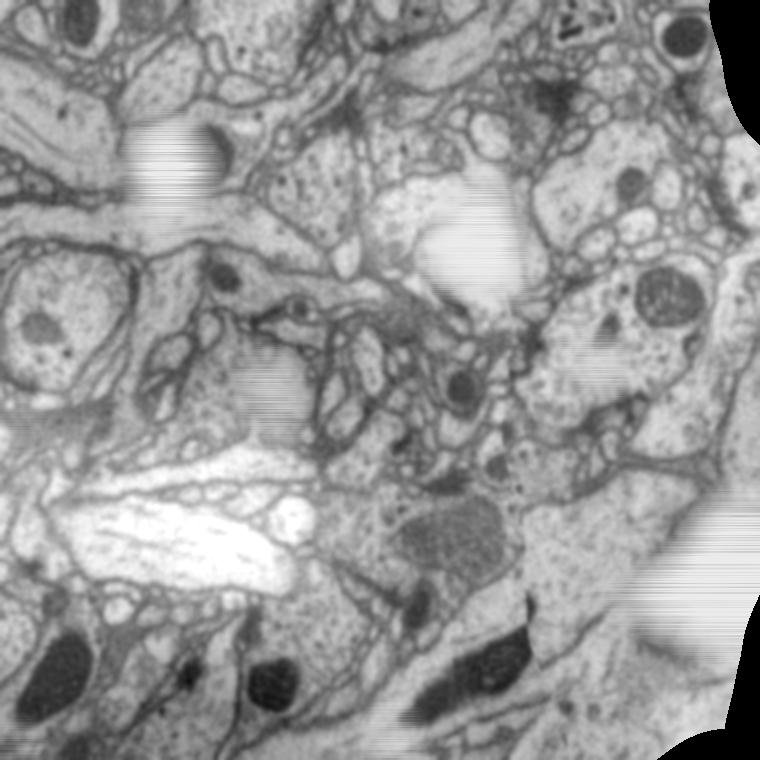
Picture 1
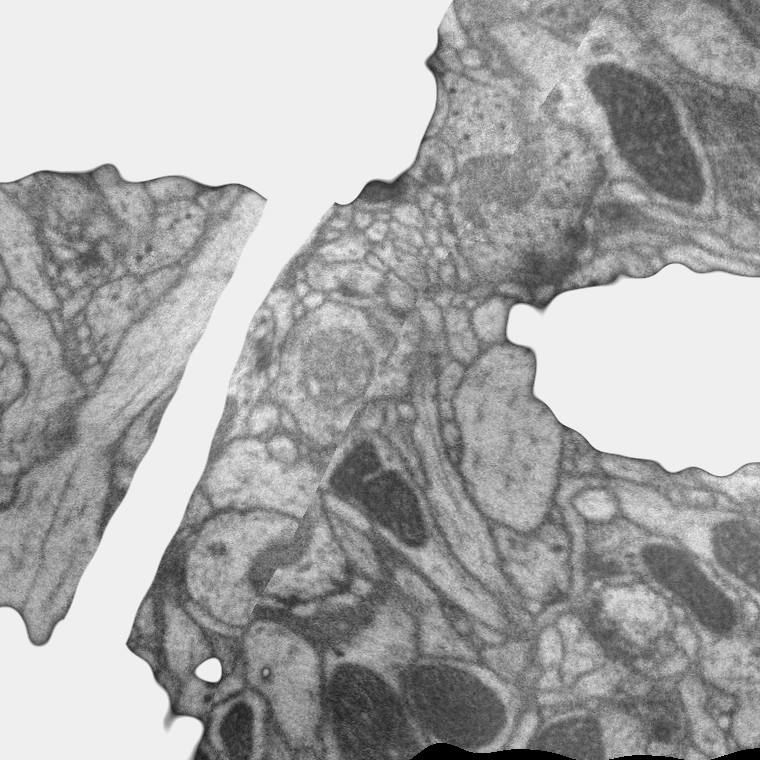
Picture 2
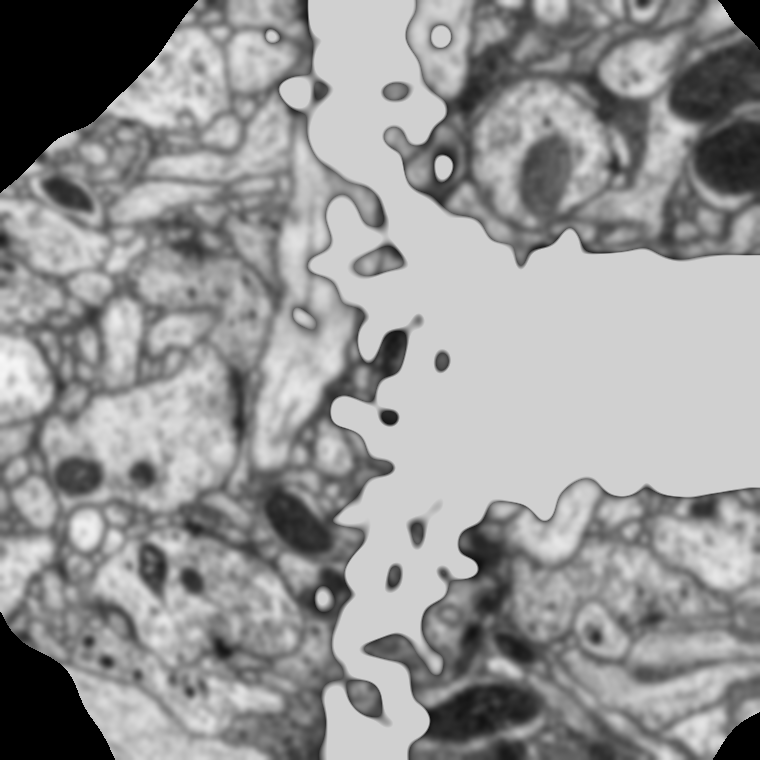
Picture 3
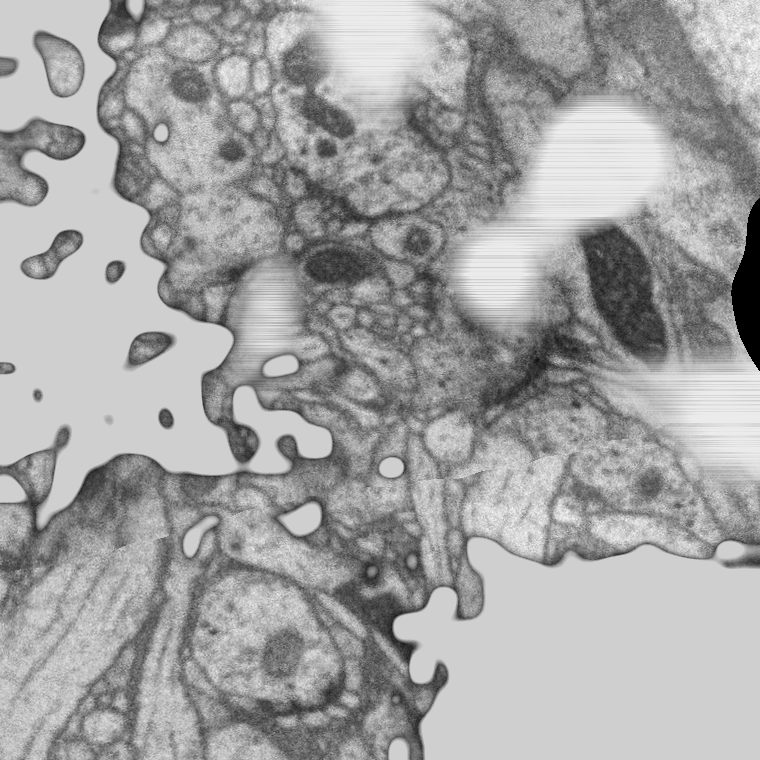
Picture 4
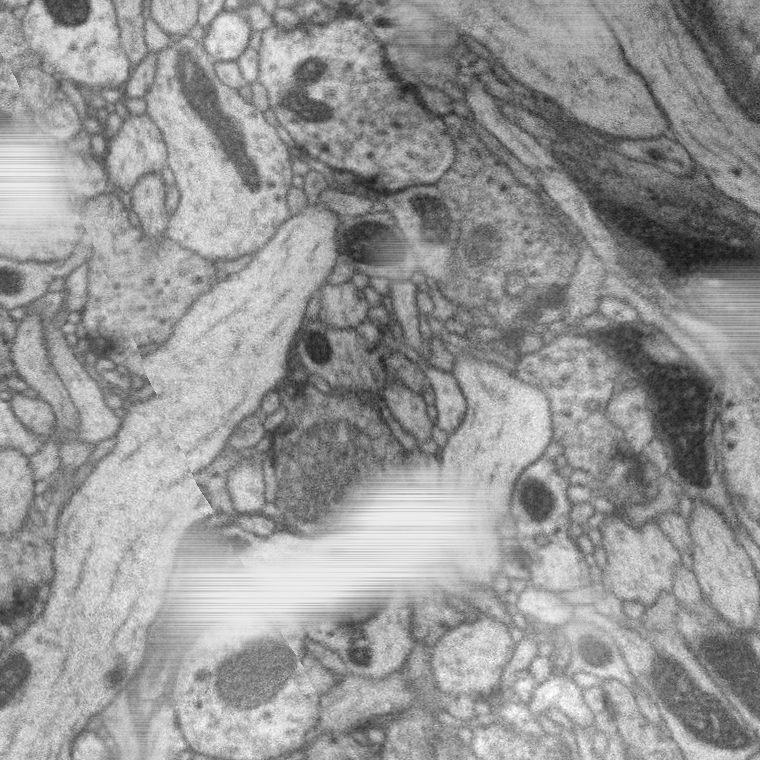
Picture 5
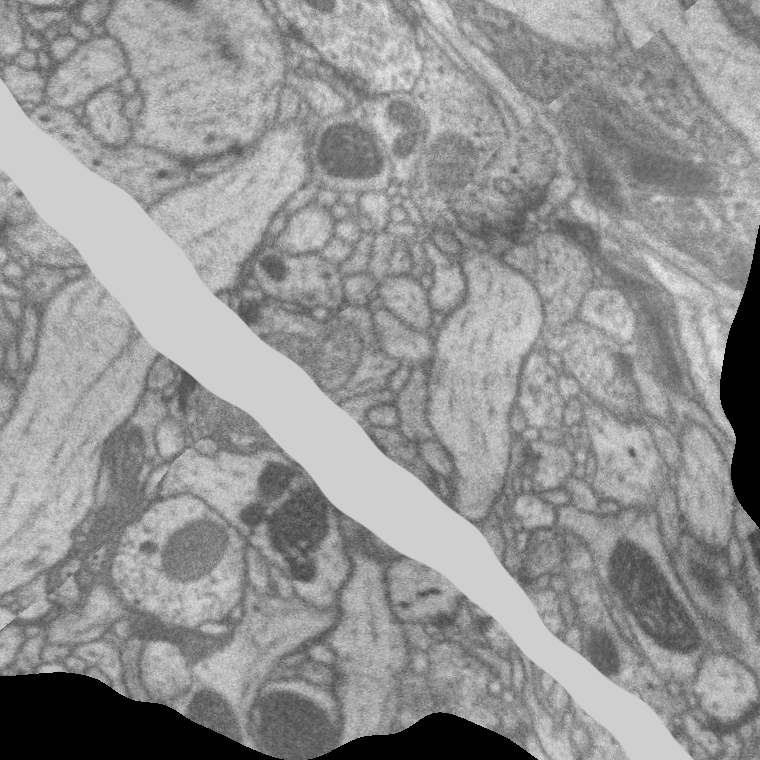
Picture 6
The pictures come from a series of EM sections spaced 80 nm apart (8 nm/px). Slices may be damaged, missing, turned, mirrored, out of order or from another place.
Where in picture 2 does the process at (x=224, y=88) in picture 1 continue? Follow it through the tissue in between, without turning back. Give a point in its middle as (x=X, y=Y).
(x=10, y=387)

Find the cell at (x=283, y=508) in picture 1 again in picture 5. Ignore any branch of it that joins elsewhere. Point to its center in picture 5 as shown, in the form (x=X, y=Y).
(x=451, y=405)

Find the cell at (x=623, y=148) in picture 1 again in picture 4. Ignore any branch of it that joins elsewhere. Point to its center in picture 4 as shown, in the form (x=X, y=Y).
(x=221, y=231)

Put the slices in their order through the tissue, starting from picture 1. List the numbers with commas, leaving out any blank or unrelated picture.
1, 4, 2, 3, 6, 5

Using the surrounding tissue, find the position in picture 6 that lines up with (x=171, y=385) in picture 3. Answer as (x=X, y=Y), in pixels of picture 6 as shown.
(x=154, y=99)

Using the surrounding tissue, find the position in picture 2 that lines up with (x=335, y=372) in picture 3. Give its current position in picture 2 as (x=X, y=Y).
(x=287, y=275)

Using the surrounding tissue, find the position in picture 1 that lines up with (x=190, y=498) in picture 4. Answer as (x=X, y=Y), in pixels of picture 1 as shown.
(x=201, y=265)

